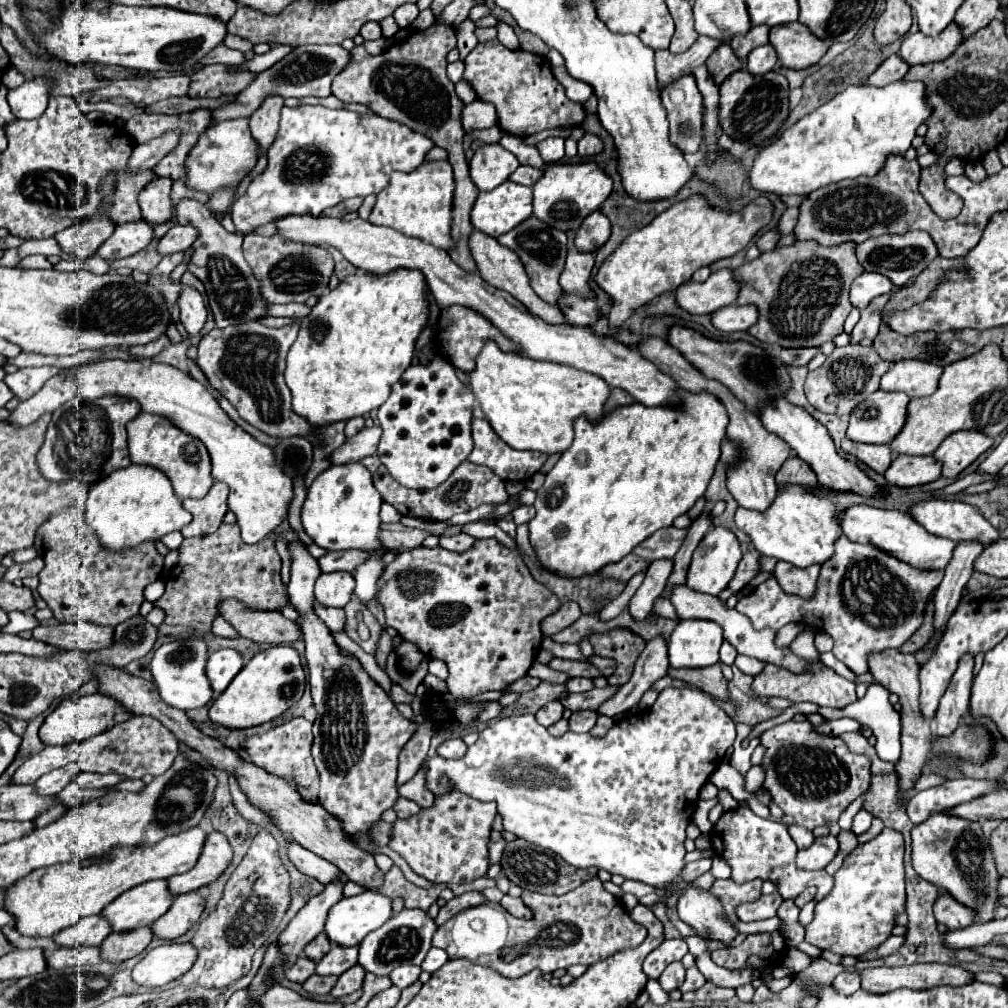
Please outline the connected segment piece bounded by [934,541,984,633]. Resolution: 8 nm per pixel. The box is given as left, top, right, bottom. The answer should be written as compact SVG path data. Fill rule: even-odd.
M980 541L956 543L952 559L944 569L944 579L936 591L936 615L934 615L936 633L944 631L948 617L958 607L958 601L962 597L962 589L972 575L972 563L982 553L982 549L984 549L984 545Z

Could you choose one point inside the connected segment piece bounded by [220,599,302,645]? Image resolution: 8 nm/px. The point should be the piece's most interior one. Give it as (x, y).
(268, 627)

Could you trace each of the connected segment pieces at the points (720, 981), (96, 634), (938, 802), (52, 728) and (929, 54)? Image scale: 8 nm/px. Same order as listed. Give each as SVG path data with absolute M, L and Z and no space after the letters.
M684 937L684 941L688 943L688 949L692 955L696 955L696 961L698 961L698 969L702 971L702 975L718 985L718 987L742 987L746 983L750 983L752 979L760 977L760 971L752 971L752 969L724 969L724 967L718 967L716 963L712 963L710 959L710 953L708 953L708 947L702 939L696 939L696 937Z
M62 623L56 627L36 627L32 635L40 641L44 639L50 645L62 649L78 649L78 651L96 651L112 645L114 627L98 625L98 623Z
M954 779L944 781L938 787L920 791L908 799L908 817L914 825L924 821L934 811L948 811L960 803L976 799L994 789L994 781L974 781L974 779Z
M100 693L88 695L88 697L68 697L64 699L46 719L40 727L40 739L44 745L66 745L90 739L92 735L100 735L106 729L112 729L116 723L130 719L130 713L124 713L120 705L114 701L108 701L108 697L100 697Z
M954 21L936 37L924 35L922 31L908 33L904 37L898 53L910 65L920 65L920 63L924 65L924 63L932 63L932 61L942 61L944 57L948 57L948 53L952 53L952 49L956 49L956 45L960 45L962 35L964 35L962 27Z

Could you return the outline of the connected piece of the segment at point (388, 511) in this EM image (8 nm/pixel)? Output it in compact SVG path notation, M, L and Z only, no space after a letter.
M382 503L382 509L380 509L380 519L382 519L382 523L396 523L396 521L400 521L400 513L398 513L392 505Z

